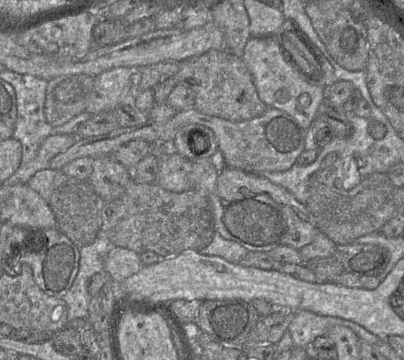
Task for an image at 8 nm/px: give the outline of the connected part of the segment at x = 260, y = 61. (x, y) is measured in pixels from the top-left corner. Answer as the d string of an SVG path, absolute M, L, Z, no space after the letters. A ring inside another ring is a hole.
M275 36L250 37L244 47L242 61L252 75L260 100L267 108L282 110L308 130L318 116L321 102L327 98L327 88L305 81L284 58Z

